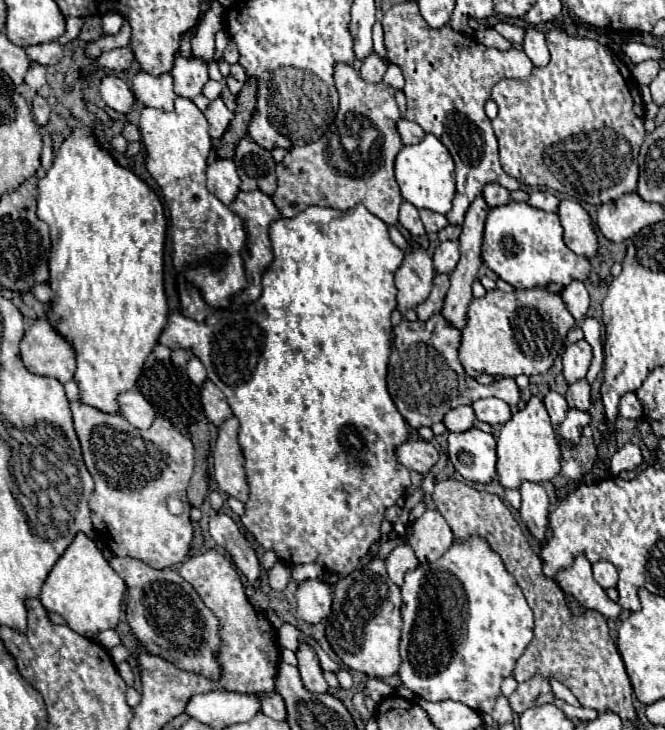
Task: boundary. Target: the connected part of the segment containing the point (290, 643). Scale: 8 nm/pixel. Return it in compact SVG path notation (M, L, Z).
M282 624L278 630L278 642L288 650L296 650L300 638L306 638L306 636L292 624Z

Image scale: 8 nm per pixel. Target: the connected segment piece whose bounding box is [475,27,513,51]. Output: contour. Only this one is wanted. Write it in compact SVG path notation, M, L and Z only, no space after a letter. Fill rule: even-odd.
M492 27L475 32L475 39L477 42L480 41L480 43L489 48L496 48L501 51L510 50L513 48L512 43L501 36Z

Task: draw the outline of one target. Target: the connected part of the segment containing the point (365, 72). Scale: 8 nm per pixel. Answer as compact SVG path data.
M372 52L364 62L362 62L362 68L360 68L360 78L370 82L370 84L378 84L378 80L382 80L386 72L386 64Z

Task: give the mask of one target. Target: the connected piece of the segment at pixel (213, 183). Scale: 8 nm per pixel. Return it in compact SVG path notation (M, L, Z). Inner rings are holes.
M220 158L212 162L206 170L206 180L208 180L208 190L224 204L230 204L234 200L240 186L236 166L230 158Z

